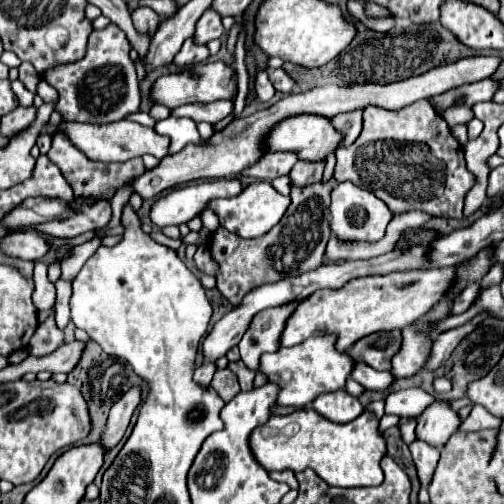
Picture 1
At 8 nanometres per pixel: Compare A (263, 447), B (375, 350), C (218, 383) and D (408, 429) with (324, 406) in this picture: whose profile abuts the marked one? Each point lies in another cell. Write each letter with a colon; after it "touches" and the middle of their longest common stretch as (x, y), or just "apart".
A: touches (334, 421)
B: apart
C: apart
D: apart

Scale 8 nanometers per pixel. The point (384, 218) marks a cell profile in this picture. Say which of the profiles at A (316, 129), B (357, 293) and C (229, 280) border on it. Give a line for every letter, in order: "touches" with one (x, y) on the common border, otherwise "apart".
A: apart
B: apart
C: touches (328, 210)

